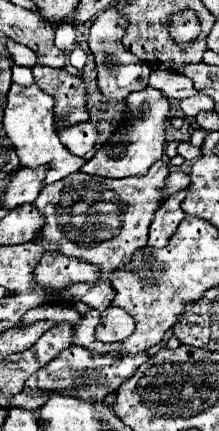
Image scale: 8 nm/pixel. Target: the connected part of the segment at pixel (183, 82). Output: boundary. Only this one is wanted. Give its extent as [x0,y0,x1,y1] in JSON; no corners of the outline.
[147,70,197,100]

